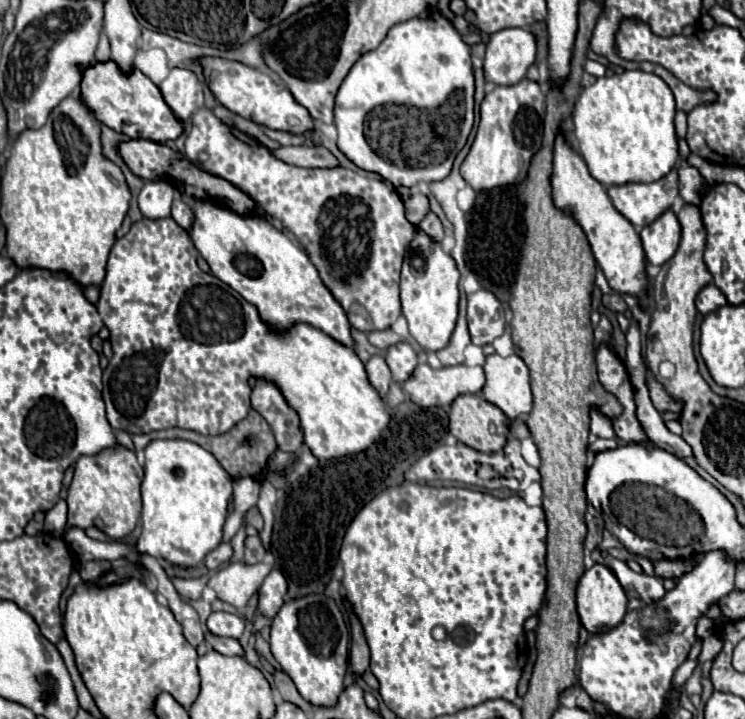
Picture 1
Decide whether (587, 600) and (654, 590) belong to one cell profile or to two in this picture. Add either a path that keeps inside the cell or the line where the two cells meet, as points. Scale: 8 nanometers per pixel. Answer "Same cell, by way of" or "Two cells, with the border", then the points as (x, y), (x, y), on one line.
Two cells, with the border (603, 563), (607, 564), (607, 567), (612, 568), (618, 580), (620, 580), (620, 584), (624, 587), (627, 597), (629, 597)

